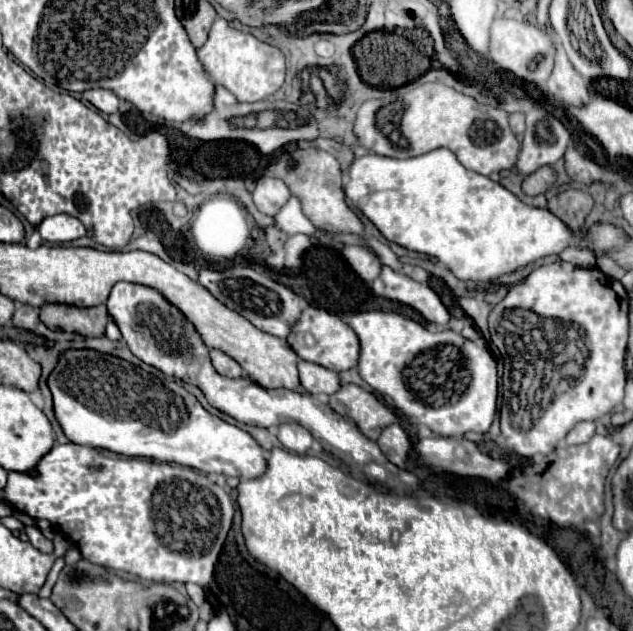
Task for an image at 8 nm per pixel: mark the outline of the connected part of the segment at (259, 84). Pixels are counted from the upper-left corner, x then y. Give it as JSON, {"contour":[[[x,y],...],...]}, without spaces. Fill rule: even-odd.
{"contour":[[[216,18],[206,44],[198,50],[198,60],[214,84],[230,90],[240,102],[258,102],[274,94],[284,84],[286,64],[278,48],[260,42],[252,34],[234,30],[224,18]]]}

